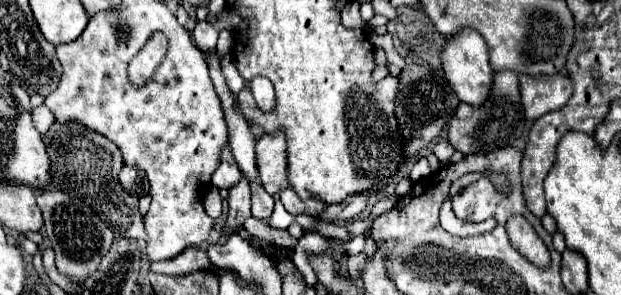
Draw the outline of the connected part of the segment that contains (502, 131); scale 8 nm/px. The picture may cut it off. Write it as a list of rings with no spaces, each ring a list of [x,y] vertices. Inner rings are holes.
[[[495,72],[493,74],[493,88],[487,100],[481,106],[459,104],[455,112],[455,120],[449,126],[449,142],[451,146],[461,152],[463,156],[477,154],[477,152],[493,152],[493,148],[511,146],[517,138],[521,138],[525,128],[525,110],[521,108],[521,94],[519,94],[519,78],[515,72]]]

